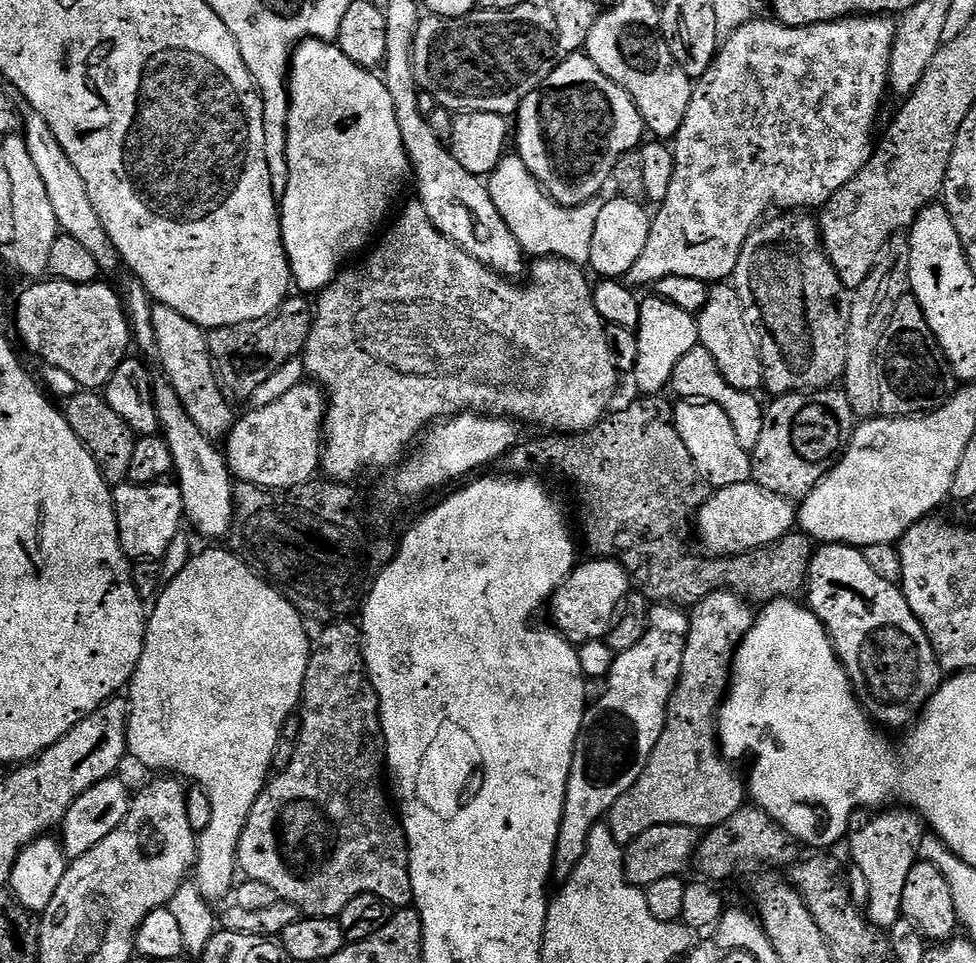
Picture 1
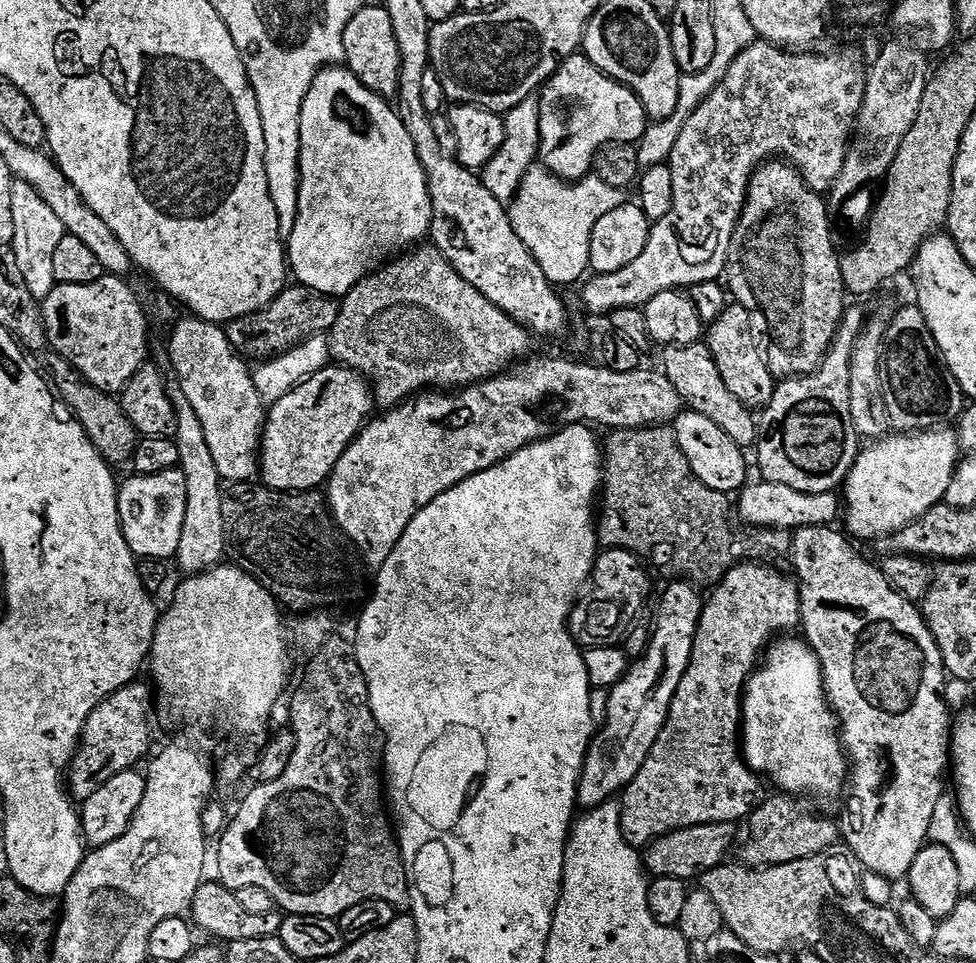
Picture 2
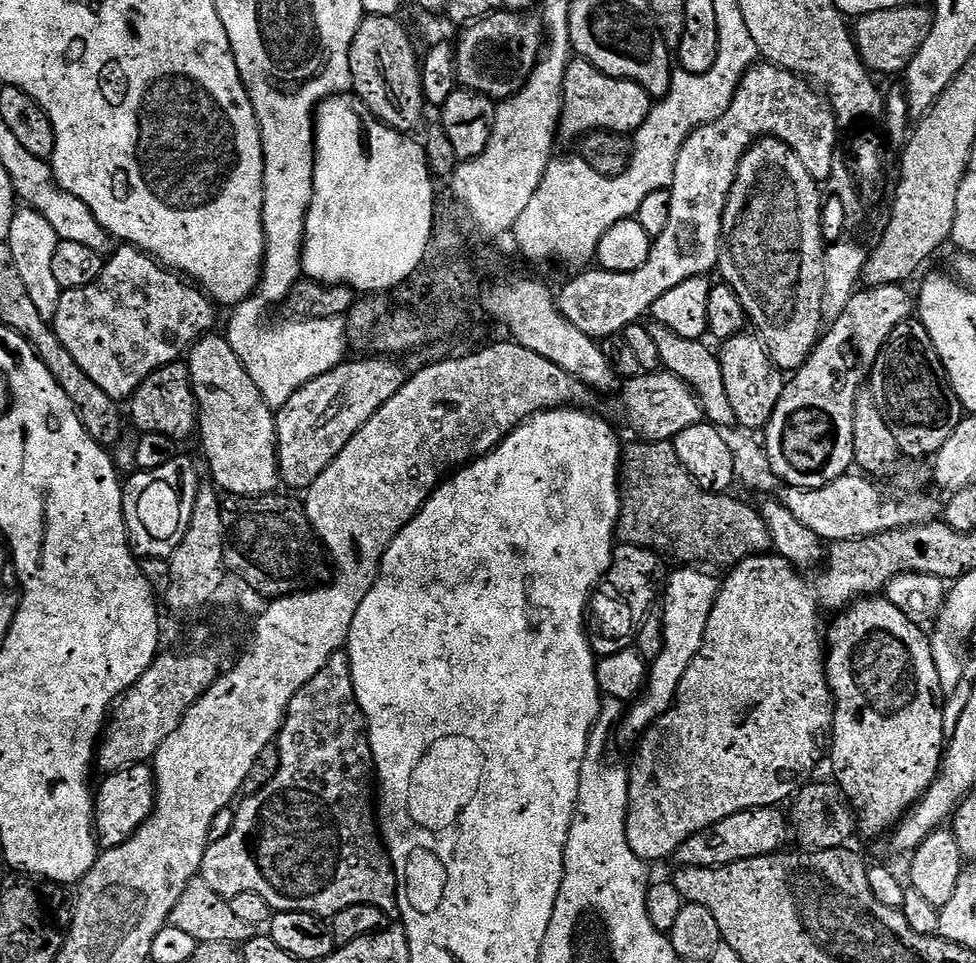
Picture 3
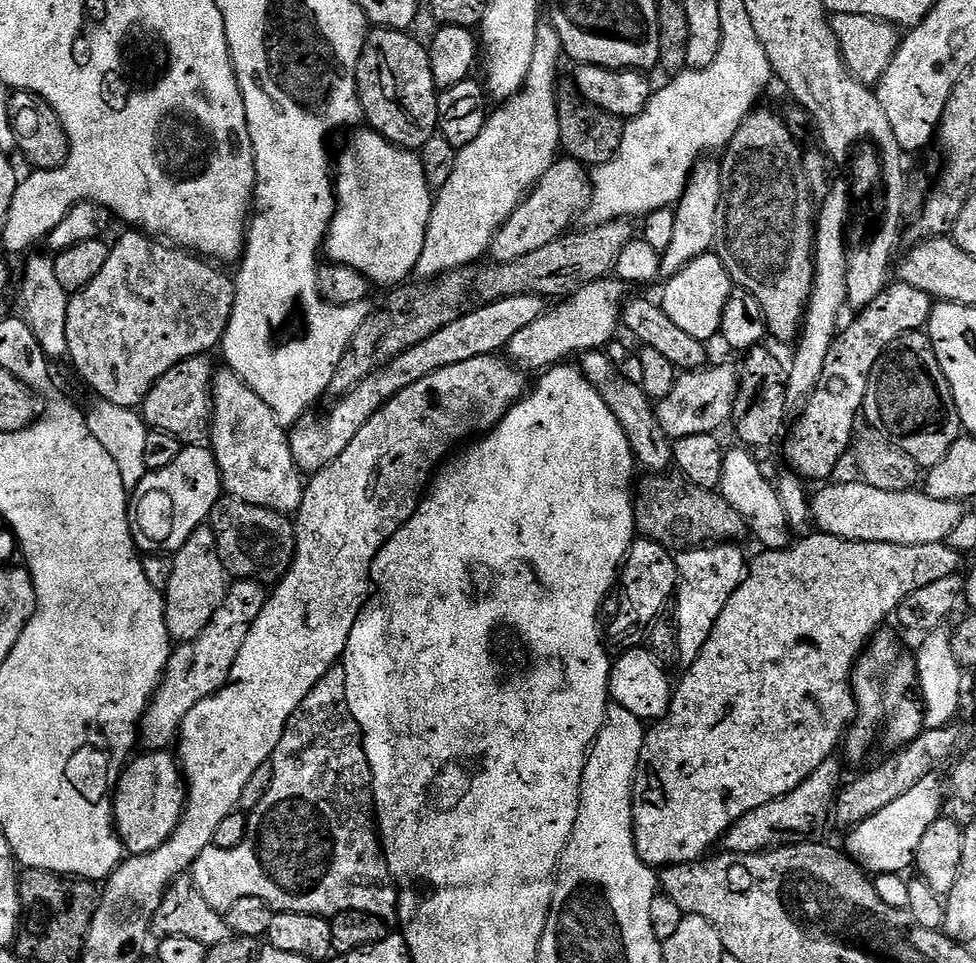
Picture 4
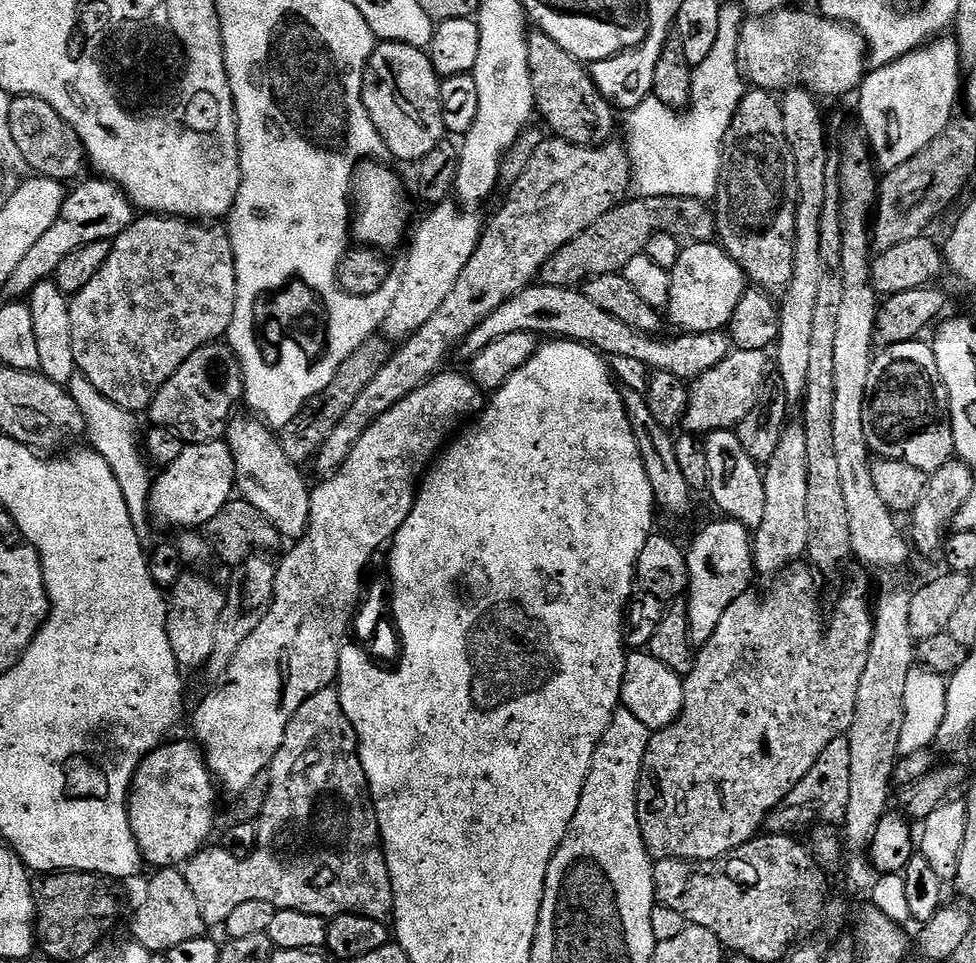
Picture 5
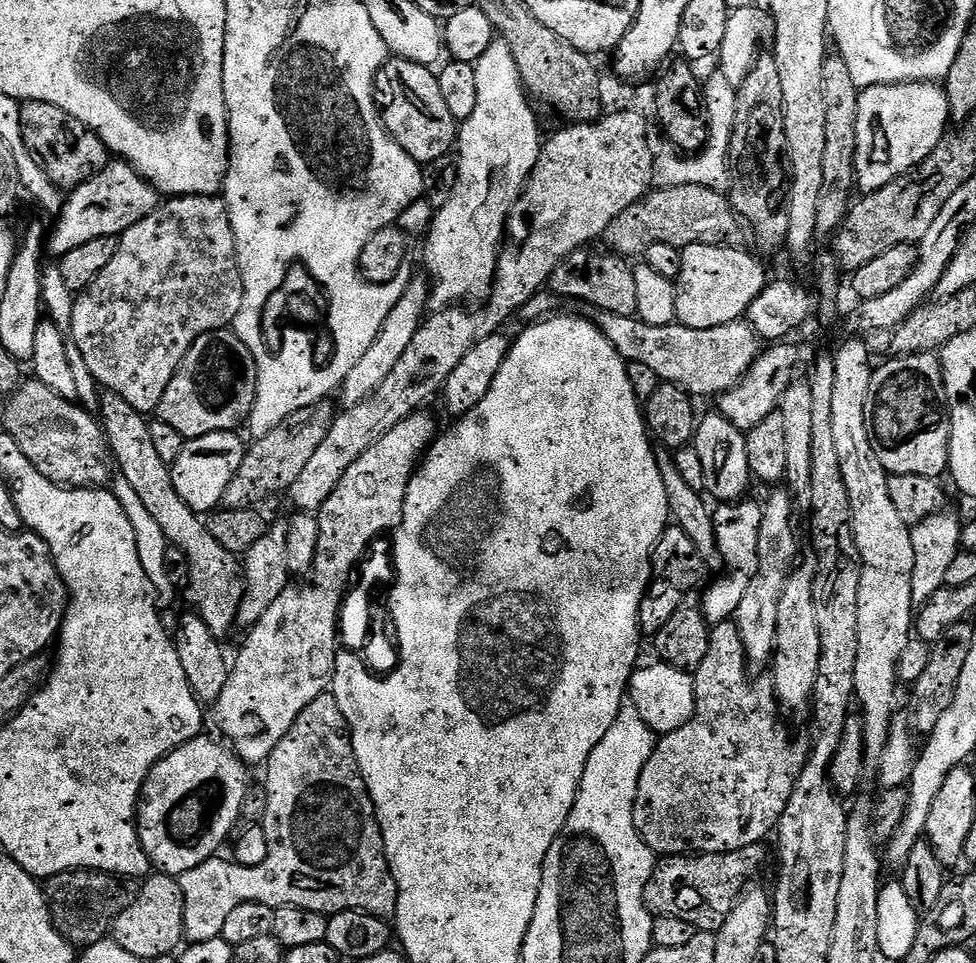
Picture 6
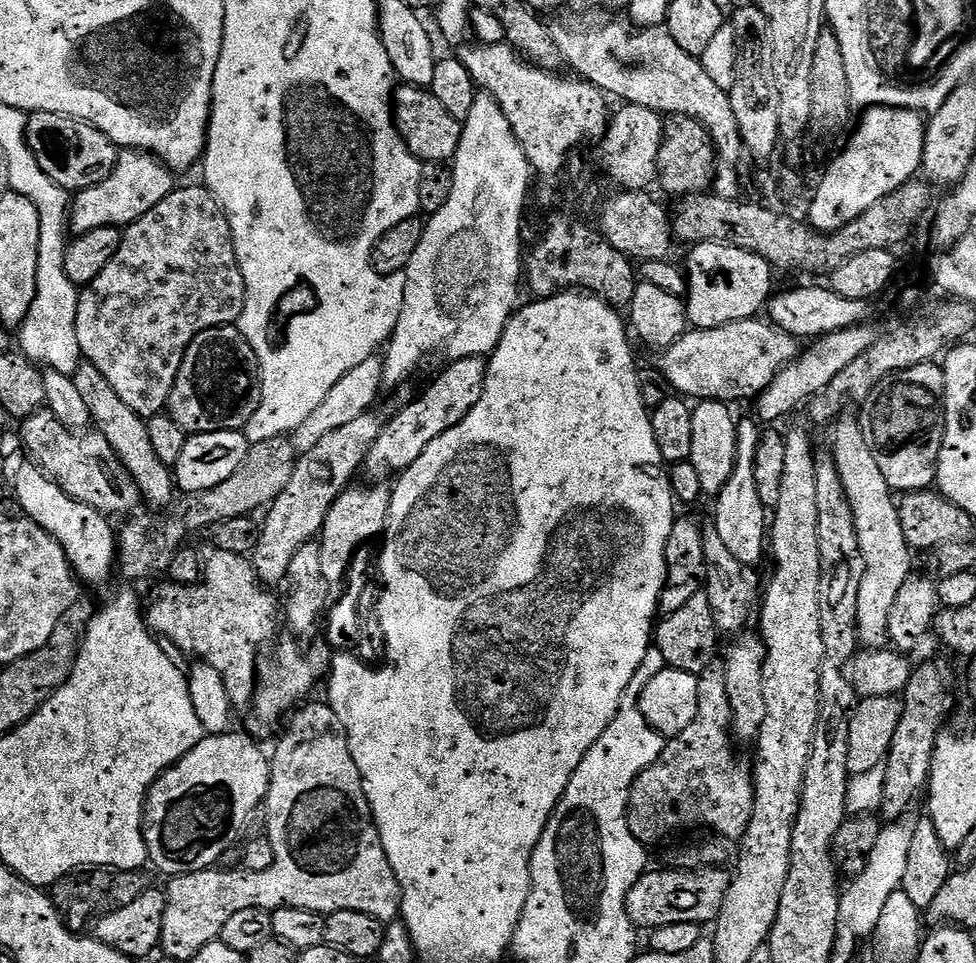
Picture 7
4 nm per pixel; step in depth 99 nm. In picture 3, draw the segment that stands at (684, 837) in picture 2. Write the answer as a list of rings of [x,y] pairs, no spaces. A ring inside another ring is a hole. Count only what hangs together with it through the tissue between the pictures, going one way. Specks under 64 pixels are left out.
[[[779,807],[751,808],[738,814],[730,814],[730,818],[722,818],[714,826],[686,838],[682,846],[678,846],[674,860],[682,868],[717,868],[734,862],[742,862],[750,858],[773,855],[785,847],[790,840],[790,820],[780,813]]]

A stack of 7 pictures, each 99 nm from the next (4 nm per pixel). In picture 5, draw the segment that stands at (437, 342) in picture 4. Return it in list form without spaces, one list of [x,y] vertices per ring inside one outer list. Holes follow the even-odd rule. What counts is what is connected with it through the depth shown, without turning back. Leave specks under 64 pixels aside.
[[[536,282],[531,288],[524,288],[514,294],[514,298],[502,302],[502,306],[498,306],[498,310],[490,314],[490,318],[483,320],[459,345],[458,356],[460,352],[464,362],[471,361],[472,357],[482,354],[482,350],[486,350],[490,342],[498,342],[498,338],[506,338],[506,334],[523,332],[535,332],[544,338],[576,340],[579,344],[595,348],[608,358],[635,358],[650,370],[669,372],[685,382],[706,374],[706,370],[714,370],[714,366],[722,363],[734,348],[731,339],[723,331],[690,332],[676,334],[680,336],[672,336],[669,340],[659,340],[659,335],[640,332],[634,326],[626,326],[622,318],[606,314],[606,310],[594,306],[594,302],[590,302],[590,298],[586,298],[582,290]]]

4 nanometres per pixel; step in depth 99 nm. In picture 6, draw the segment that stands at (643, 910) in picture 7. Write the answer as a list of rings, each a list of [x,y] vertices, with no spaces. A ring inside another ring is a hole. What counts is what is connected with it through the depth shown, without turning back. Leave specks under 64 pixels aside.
[[[755,844],[733,852],[673,856],[657,863],[644,891],[644,904],[653,917],[673,916],[702,932],[715,933],[730,914],[734,901],[749,887],[752,875],[764,864],[764,851]]]

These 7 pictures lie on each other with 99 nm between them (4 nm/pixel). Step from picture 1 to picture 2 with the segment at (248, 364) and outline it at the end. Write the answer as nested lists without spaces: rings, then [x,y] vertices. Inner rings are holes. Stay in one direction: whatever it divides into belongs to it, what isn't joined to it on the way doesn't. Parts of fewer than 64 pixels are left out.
[[[288,286],[277,300],[270,302],[261,312],[230,321],[226,326],[228,341],[241,356],[263,362],[289,352],[311,336],[331,333],[339,313],[340,300],[337,297],[318,294],[318,290],[303,286]]]

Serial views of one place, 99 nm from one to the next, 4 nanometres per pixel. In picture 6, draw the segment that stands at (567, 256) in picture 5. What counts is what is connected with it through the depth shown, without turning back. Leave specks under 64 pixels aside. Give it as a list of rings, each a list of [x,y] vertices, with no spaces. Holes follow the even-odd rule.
[[[670,186],[649,191],[643,200],[630,206],[630,210],[618,214],[618,218],[614,218],[605,230],[602,240],[609,244],[605,245],[615,255],[631,258],[639,257],[655,244],[681,250],[695,244],[740,246],[745,243],[743,231],[742,221],[725,193],[715,192],[706,186]]]

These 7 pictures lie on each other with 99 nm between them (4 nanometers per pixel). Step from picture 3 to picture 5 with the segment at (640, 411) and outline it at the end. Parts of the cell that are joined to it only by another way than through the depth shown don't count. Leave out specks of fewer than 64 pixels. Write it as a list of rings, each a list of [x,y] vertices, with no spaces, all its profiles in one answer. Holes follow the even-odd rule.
[[[736,348],[729,352],[722,363],[714,366],[714,370],[706,370],[706,374],[691,381],[683,427],[692,434],[735,429],[760,401],[760,394],[766,387],[766,377],[769,375],[767,372],[770,372],[770,356],[767,351]]]

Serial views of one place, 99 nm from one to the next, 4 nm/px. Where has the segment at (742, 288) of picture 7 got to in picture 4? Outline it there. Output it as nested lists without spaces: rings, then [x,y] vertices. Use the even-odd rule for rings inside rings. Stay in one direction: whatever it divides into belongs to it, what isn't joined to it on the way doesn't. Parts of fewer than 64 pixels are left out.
[[[705,254],[694,258],[678,274],[667,277],[664,297],[659,297],[660,307],[666,310],[667,316],[679,326],[685,334],[694,338],[711,342],[717,339],[722,310],[726,310],[726,302],[734,287],[726,266],[715,254]]]

